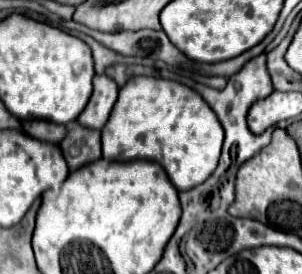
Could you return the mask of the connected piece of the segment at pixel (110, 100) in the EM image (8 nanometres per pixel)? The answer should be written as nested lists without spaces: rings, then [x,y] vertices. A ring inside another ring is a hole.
[[[96,75],[94,93],[92,93],[86,109],[80,113],[80,117],[76,121],[88,129],[100,131],[106,125],[116,99],[118,99],[118,85],[106,75]]]

